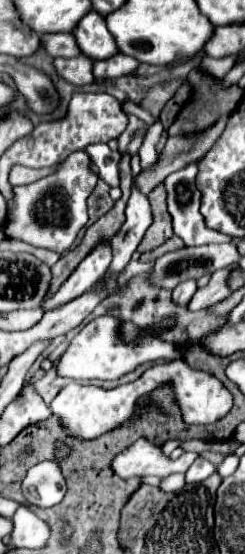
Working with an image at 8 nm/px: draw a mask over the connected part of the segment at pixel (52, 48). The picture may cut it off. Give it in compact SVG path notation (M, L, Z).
M45 34L43 44L45 44L45 52L53 58L57 58L57 56L79 56L81 54L77 40L71 34Z

